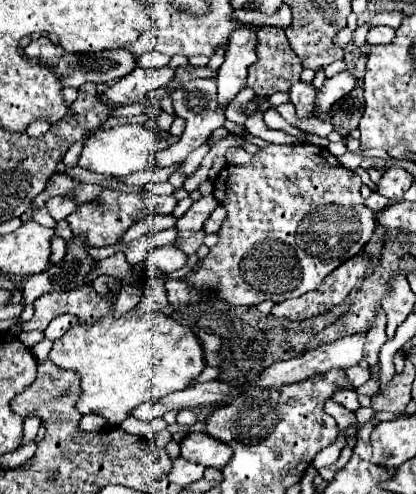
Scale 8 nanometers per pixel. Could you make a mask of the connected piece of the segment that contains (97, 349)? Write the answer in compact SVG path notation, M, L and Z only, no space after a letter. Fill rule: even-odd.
M110 308L106 318L100 318L100 322L92 322L92 326L72 326L62 338L54 340L48 358L60 368L70 368L80 374L82 394L76 402L80 414L100 414L112 426L118 426L126 416L130 416L136 406L148 400L164 398L166 394L176 390L184 390L188 380L196 378L204 368L202 342L186 324L180 324L164 312L140 314L138 308L132 308L120 318L114 318L114 308Z

